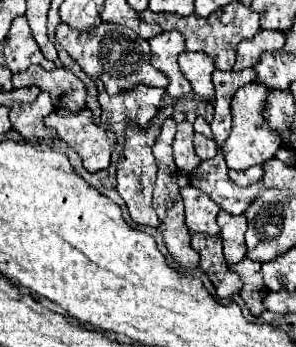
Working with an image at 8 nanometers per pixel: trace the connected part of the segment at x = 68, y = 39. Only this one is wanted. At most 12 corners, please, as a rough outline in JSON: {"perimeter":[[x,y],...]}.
{"perimeter":[[101,23],[55,39],[111,95],[167,87],[149,63],[149,43]]}

